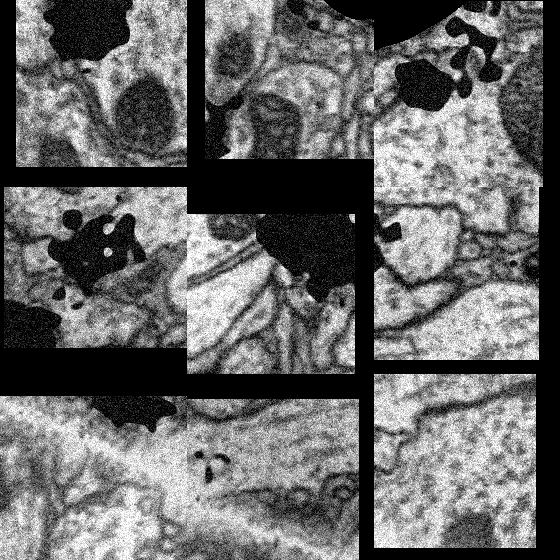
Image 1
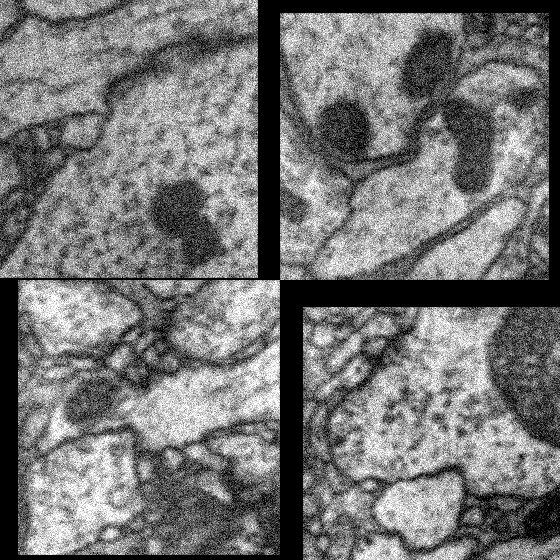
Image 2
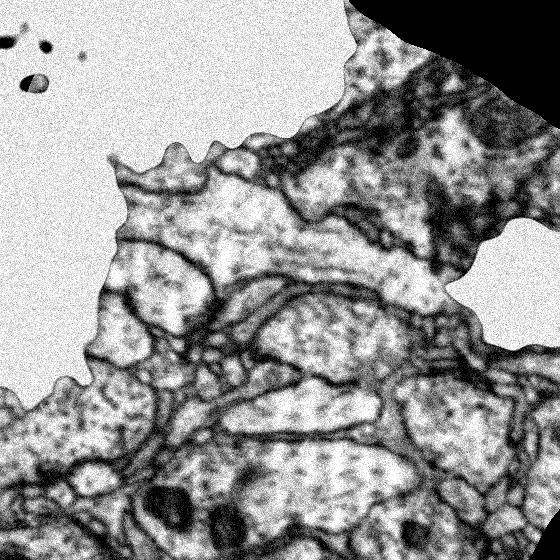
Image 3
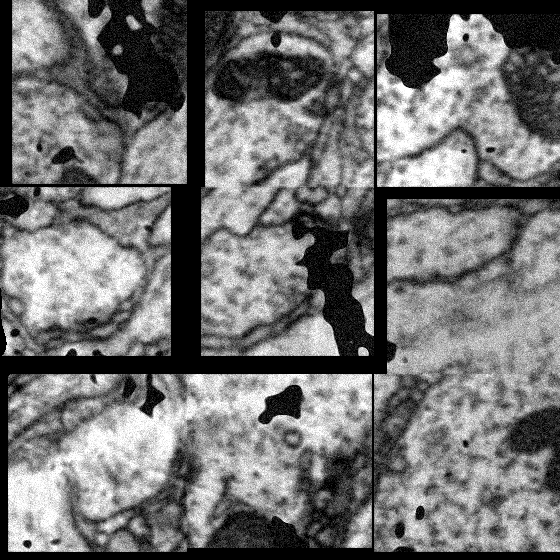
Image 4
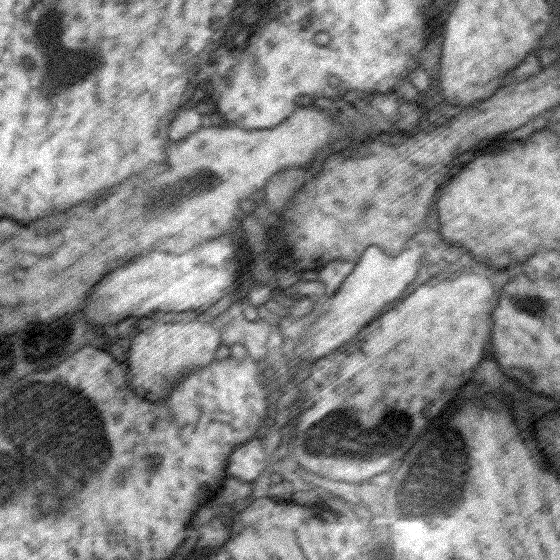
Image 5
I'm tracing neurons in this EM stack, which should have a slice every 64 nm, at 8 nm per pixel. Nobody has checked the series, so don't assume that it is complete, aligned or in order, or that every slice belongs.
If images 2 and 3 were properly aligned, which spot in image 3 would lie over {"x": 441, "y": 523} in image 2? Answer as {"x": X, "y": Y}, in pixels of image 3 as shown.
{"x": 105, "y": 303}

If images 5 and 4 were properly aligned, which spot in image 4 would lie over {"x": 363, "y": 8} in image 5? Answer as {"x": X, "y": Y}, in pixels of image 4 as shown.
{"x": 248, "y": 468}

